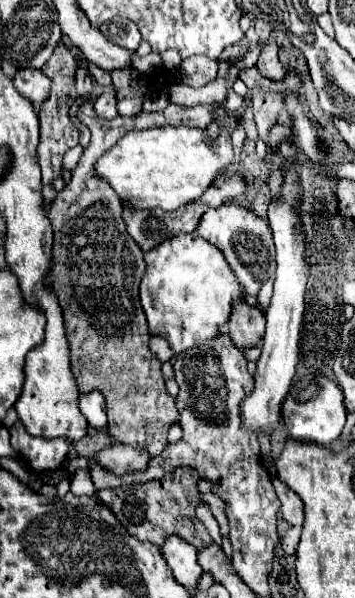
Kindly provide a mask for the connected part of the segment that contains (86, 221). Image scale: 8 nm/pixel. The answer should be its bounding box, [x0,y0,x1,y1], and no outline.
[48,99,226,457]

